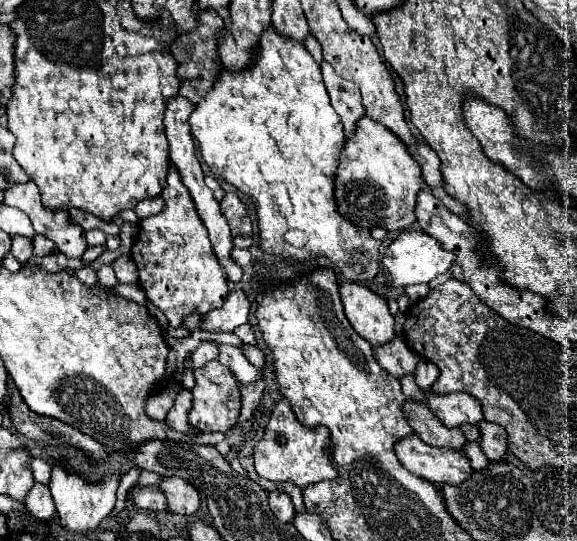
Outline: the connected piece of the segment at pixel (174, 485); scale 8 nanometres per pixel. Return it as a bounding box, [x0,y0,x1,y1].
[160,478,200,516]

